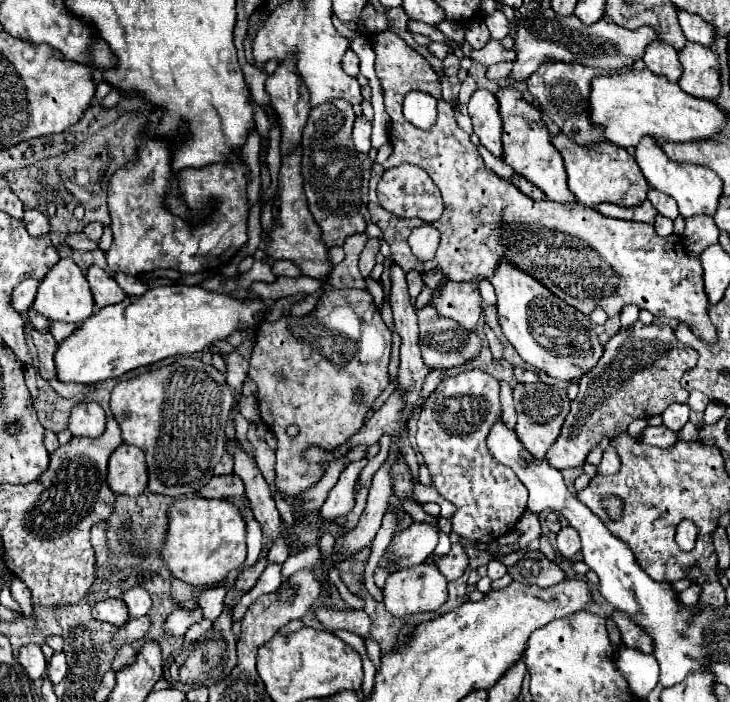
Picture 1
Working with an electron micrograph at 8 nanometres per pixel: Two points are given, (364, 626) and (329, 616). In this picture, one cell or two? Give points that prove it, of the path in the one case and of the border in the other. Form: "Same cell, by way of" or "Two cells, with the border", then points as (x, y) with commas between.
Same cell, by way of (348, 614)

